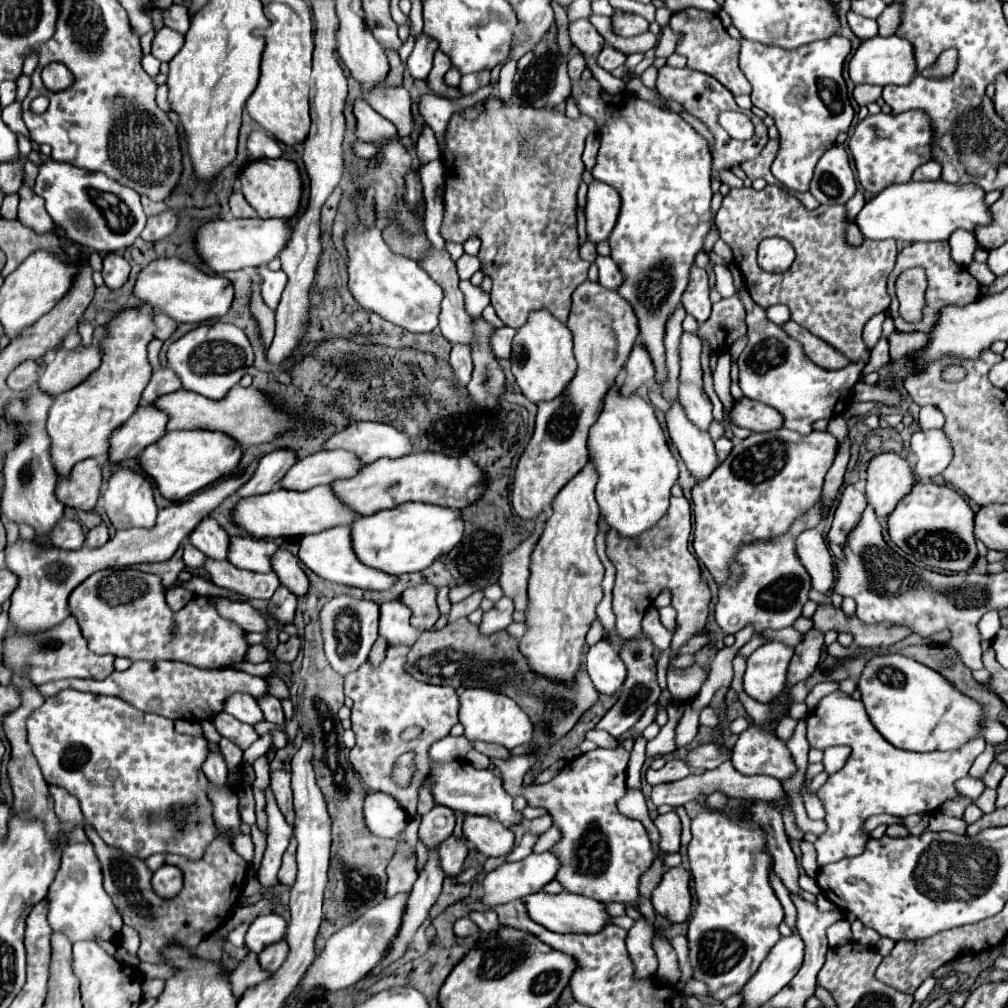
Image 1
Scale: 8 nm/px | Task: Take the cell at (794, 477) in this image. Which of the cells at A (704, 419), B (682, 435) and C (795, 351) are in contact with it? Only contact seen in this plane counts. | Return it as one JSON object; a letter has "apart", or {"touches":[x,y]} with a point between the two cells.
{"A":"apart","B":{"touches":[710,474]},"C":{"touches":[796,430]}}

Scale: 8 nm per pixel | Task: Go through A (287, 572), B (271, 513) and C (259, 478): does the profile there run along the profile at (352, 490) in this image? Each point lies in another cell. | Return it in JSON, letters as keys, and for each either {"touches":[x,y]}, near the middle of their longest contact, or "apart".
{"A":"apart","B":{"touches":[341,501]},"C":"apart"}

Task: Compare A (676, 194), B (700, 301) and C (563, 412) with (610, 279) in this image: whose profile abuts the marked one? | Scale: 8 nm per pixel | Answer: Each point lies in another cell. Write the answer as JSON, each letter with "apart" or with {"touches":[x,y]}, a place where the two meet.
{"A":{"touches":[619,270]},"B":"apart","C":{"touches":[606,288]}}

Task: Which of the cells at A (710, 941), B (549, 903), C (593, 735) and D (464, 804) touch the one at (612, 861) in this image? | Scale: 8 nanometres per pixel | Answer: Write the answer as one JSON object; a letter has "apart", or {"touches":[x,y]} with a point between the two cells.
{"A":"apart","B":{"touches":[583,895]},"C":{"touches":[610,748]},"D":{"touches":[504,788]}}

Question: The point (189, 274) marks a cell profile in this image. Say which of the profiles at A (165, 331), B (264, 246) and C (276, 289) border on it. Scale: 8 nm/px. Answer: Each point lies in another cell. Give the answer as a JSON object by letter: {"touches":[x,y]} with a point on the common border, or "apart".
{"A":{"touches":[169,316]},"B":{"touches":[217,273]},"C":"apart"}

